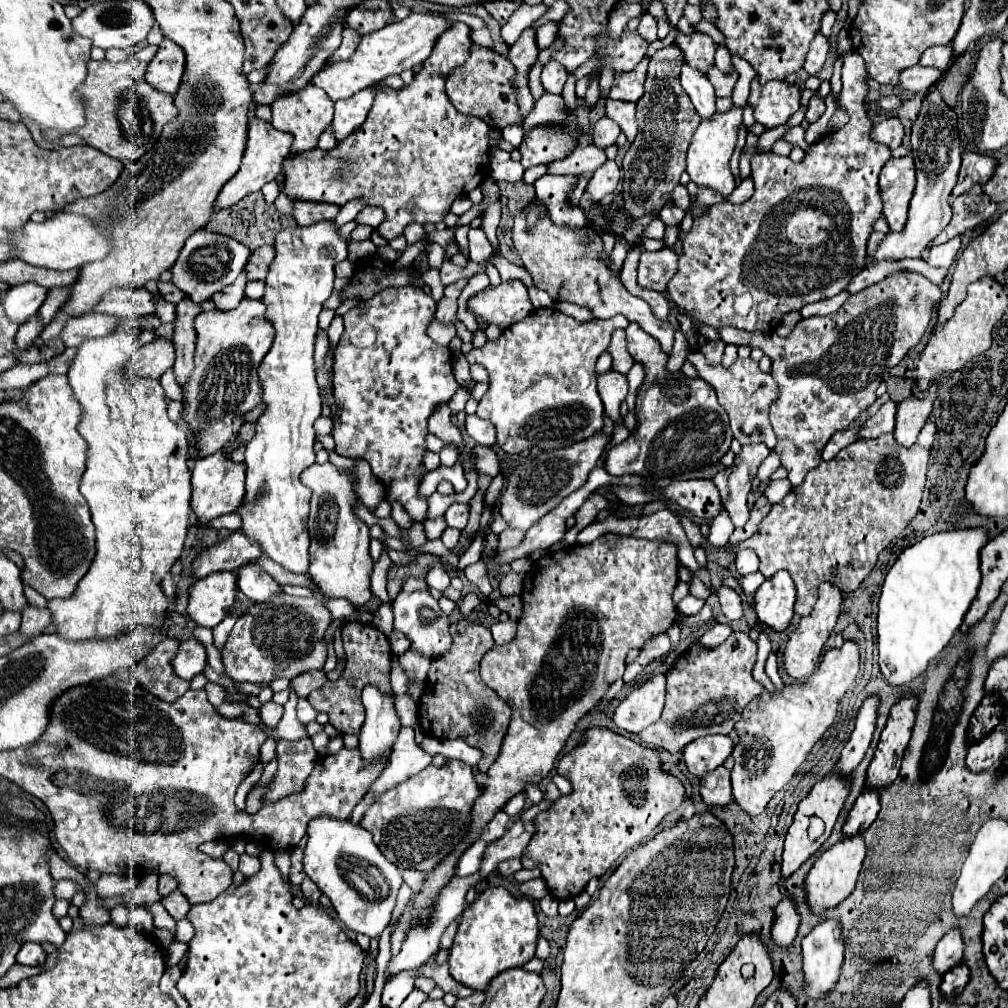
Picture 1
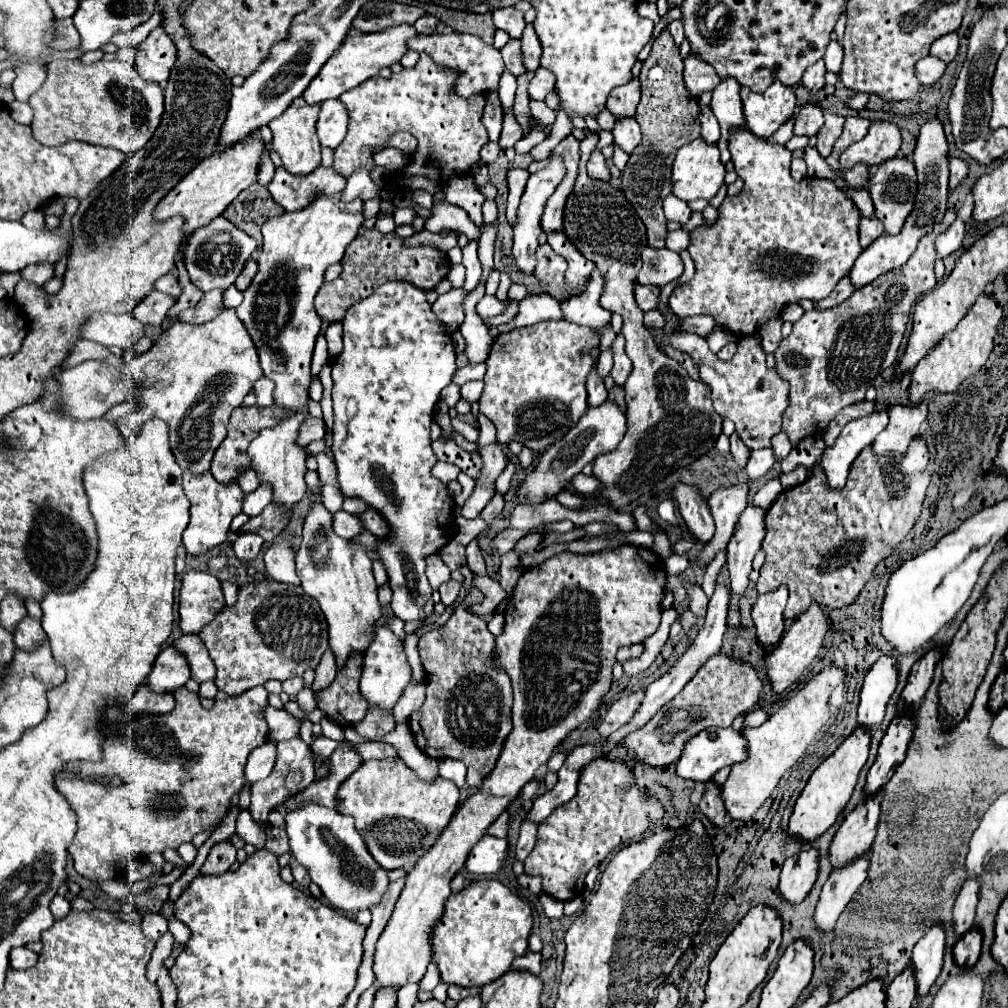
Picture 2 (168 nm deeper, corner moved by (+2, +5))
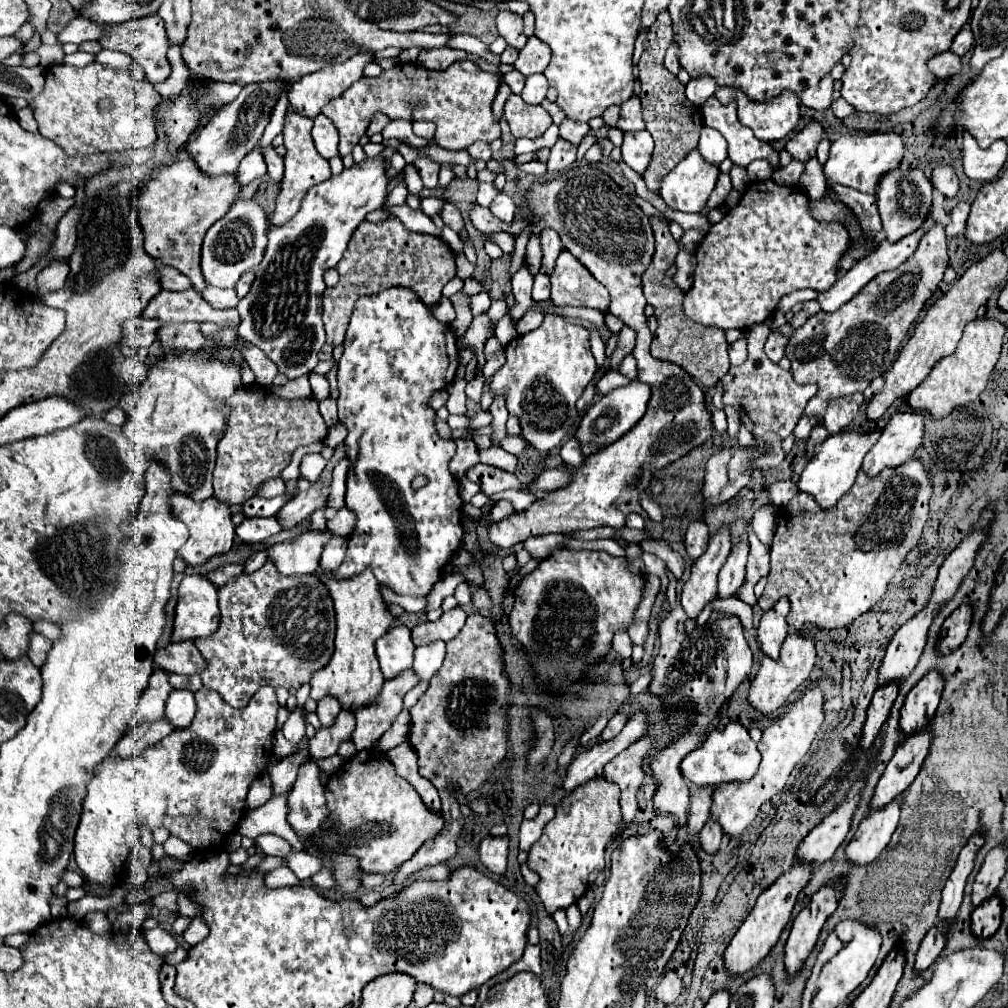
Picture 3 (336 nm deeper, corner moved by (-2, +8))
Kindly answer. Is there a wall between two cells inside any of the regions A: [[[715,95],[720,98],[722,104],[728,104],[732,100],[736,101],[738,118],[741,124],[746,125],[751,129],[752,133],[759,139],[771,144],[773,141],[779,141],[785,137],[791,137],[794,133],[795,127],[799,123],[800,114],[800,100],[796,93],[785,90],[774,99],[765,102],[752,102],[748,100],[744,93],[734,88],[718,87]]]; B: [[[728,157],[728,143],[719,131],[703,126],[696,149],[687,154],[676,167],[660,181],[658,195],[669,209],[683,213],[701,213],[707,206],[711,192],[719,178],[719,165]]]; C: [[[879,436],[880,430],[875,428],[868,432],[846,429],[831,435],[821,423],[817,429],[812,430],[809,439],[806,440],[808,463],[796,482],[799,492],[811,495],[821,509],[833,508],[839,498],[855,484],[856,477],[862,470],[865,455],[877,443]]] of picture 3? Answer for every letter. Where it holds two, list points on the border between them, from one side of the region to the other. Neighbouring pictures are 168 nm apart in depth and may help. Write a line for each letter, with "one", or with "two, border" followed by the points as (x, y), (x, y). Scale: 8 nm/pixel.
A: one
B: two, border (697, 148), (698, 153), (708, 163), (718, 168)
C: two, border (830, 434), (815, 449), (814, 455), (808, 459)

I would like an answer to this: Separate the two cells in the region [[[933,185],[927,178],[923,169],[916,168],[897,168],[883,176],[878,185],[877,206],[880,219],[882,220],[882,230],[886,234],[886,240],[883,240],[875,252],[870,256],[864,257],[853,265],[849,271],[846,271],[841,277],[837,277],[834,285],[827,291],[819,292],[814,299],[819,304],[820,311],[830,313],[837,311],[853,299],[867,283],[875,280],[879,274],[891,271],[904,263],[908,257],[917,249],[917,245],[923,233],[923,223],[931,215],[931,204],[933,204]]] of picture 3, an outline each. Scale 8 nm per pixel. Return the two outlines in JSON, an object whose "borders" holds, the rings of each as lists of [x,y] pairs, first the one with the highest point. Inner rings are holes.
{"borders":[[[[919,166],[914,169],[900,167],[883,176],[878,185],[876,202],[882,230],[889,243],[897,243],[902,237],[914,233],[928,220],[933,204],[933,187],[932,181]]],[[[922,226],[920,229],[917,229],[917,231],[914,231],[914,233],[902,237],[897,243],[889,243],[889,241],[883,240],[879,247],[875,249],[875,252],[871,253],[870,256],[864,257],[863,260],[858,261],[858,264],[853,265],[853,267],[851,267],[849,271],[846,271],[847,273],[841,275],[841,277],[837,277],[834,285],[830,287],[830,289],[819,292],[819,295],[817,295],[817,298],[814,300],[819,304],[820,311],[825,313],[837,311],[837,309],[845,305],[847,301],[853,299],[869,281],[875,280],[875,277],[878,277],[879,274],[891,271],[898,267],[898,265],[901,265],[901,263],[904,263],[904,261],[915,252],[915,249],[917,249],[919,240],[921,236],[924,235],[923,229]]]]}

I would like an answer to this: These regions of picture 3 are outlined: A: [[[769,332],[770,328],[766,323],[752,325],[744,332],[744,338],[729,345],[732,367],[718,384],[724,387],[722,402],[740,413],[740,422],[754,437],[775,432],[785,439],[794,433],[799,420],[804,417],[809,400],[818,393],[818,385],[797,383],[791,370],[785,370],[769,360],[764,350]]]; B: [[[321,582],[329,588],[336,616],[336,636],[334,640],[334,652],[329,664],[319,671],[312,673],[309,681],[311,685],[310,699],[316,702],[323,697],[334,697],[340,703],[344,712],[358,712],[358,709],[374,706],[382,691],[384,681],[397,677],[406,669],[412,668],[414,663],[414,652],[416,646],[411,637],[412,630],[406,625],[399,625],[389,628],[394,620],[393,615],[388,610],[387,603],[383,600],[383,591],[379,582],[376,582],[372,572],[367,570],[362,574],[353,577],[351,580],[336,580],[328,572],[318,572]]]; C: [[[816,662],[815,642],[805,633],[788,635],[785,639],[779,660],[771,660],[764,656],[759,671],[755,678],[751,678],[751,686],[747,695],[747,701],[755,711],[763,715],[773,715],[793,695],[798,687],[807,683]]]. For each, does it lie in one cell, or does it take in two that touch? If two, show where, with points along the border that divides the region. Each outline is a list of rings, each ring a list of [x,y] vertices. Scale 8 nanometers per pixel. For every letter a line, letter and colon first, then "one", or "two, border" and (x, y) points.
A: two, border (744, 338), (746, 341), (747, 358), (741, 364), (732, 366)
B: two, border (389, 629), (374, 643), (377, 662), (385, 680)
C: one

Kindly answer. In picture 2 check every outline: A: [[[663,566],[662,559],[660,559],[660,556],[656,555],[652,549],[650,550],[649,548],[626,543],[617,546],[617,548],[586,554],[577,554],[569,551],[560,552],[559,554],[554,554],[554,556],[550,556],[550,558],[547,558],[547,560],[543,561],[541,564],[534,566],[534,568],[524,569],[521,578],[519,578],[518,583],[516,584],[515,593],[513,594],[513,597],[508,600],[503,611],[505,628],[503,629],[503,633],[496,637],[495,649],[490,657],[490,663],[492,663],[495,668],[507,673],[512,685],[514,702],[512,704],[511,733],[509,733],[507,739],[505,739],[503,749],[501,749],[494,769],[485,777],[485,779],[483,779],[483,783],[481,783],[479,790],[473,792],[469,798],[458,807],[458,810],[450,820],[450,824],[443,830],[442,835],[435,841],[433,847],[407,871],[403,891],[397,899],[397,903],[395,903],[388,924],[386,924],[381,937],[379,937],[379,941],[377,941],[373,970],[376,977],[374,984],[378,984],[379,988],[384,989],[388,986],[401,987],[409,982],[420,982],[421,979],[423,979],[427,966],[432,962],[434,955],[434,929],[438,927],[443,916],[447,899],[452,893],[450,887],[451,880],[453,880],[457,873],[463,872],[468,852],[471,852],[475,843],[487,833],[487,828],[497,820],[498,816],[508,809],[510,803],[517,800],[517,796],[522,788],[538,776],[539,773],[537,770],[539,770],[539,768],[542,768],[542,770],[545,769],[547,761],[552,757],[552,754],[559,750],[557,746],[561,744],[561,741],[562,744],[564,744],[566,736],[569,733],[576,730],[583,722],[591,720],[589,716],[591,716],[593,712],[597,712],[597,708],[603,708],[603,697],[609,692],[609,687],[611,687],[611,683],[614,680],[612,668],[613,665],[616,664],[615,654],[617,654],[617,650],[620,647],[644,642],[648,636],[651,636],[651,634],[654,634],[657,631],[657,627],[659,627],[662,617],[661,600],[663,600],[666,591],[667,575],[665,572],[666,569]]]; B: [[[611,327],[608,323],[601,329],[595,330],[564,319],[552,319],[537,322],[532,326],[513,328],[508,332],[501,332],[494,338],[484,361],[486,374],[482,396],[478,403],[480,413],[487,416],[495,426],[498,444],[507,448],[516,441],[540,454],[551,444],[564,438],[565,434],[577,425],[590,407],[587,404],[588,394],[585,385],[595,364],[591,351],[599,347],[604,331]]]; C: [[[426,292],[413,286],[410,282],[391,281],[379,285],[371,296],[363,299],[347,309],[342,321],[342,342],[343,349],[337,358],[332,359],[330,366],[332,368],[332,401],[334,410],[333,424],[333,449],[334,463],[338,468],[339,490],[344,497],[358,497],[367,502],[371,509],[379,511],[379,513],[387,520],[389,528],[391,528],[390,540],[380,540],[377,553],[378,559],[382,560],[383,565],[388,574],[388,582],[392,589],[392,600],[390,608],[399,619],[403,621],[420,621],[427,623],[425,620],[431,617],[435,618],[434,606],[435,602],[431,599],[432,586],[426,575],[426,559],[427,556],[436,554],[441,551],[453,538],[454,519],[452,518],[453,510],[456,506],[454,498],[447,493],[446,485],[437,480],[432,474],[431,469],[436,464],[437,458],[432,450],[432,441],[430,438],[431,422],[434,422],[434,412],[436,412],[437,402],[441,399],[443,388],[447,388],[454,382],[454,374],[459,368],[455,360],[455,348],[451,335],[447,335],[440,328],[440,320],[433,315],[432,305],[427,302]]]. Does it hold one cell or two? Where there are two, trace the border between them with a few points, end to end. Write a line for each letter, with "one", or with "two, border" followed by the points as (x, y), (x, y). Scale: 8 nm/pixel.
A: one
B: one
C: one

